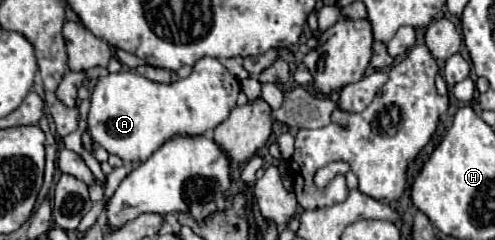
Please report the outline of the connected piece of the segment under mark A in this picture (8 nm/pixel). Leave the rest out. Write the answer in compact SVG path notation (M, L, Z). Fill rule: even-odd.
M214 57L198 59L188 77L178 79L170 85L150 81L136 71L108 73L98 79L98 83L92 91L92 105L88 111L88 131L96 143L100 143L108 153L118 155L124 163L144 161L166 139L170 139L174 135L182 135L182 133L204 135L206 131L214 129L218 123L222 123L228 117L230 109L236 105L238 93L240 93L240 81Z

